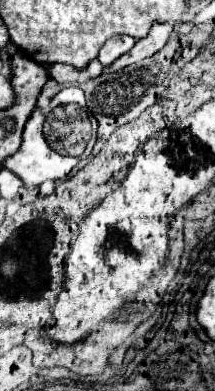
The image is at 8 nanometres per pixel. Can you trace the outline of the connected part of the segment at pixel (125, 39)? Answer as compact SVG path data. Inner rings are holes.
M113 36L109 38L103 48L99 50L99 56L97 60L103 64L103 66L109 66L113 64L119 56L123 56L125 52L129 52L131 48L135 46L135 40L131 36Z

